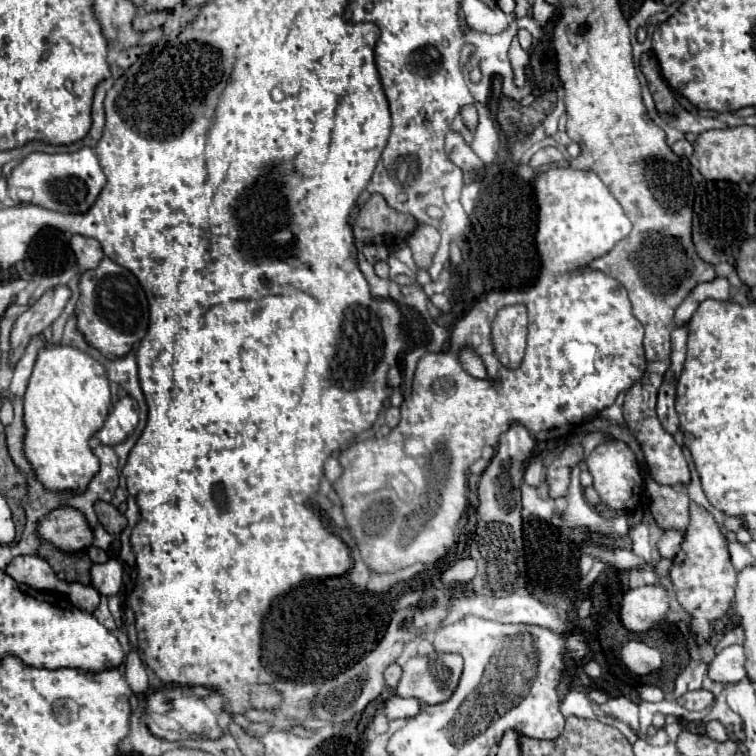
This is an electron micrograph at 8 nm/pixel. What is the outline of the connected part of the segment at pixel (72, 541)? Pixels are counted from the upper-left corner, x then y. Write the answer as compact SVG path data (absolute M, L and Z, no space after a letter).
M60 505L42 517L42 521L36 525L36 533L40 541L52 543L66 553L78 553L90 547L94 541L94 531L82 517L82 511L70 505Z

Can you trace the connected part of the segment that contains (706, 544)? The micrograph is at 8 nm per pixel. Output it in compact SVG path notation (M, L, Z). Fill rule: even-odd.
M696 503L690 505L690 525L686 529L682 549L674 557L674 565L670 569L670 581L678 603L692 615L692 629L696 633L696 639L700 643L708 641L714 633L712 621L724 617L728 605L734 599L736 571L732 567L720 525L706 509L702 509Z

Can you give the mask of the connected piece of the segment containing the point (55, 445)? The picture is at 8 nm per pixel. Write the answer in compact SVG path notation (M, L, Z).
M46 345L34 365L28 389L24 393L24 457L30 461L36 479L42 483L42 487L50 493L84 493L88 489L90 479L98 473L98 459L92 453L90 439L94 433L102 427L106 415L110 409L110 383L106 377L104 367L86 355L80 349L74 347L62 347L62 345Z

